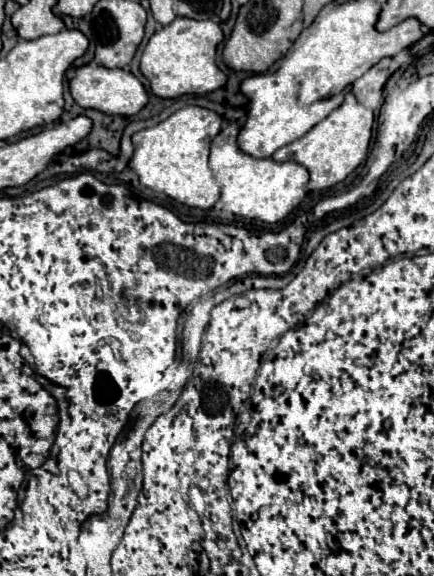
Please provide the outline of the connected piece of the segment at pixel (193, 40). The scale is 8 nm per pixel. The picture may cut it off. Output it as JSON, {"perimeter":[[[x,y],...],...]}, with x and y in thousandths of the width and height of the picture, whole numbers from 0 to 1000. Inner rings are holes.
{"perimeter":[[[403,31],[389,45],[366,49],[325,94],[325,125],[366,170],[408,170],[426,163],[482,163],[518,149],[523,132],[495,111],[500,76],[514,69],[505,42],[491,35]]]}

